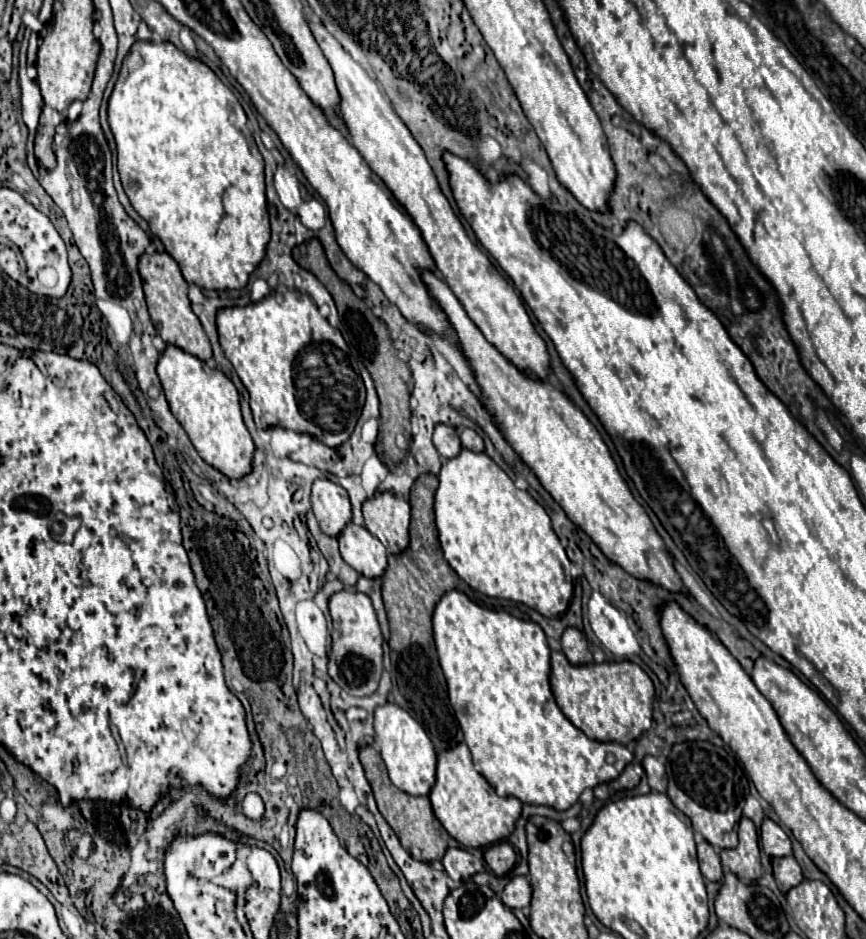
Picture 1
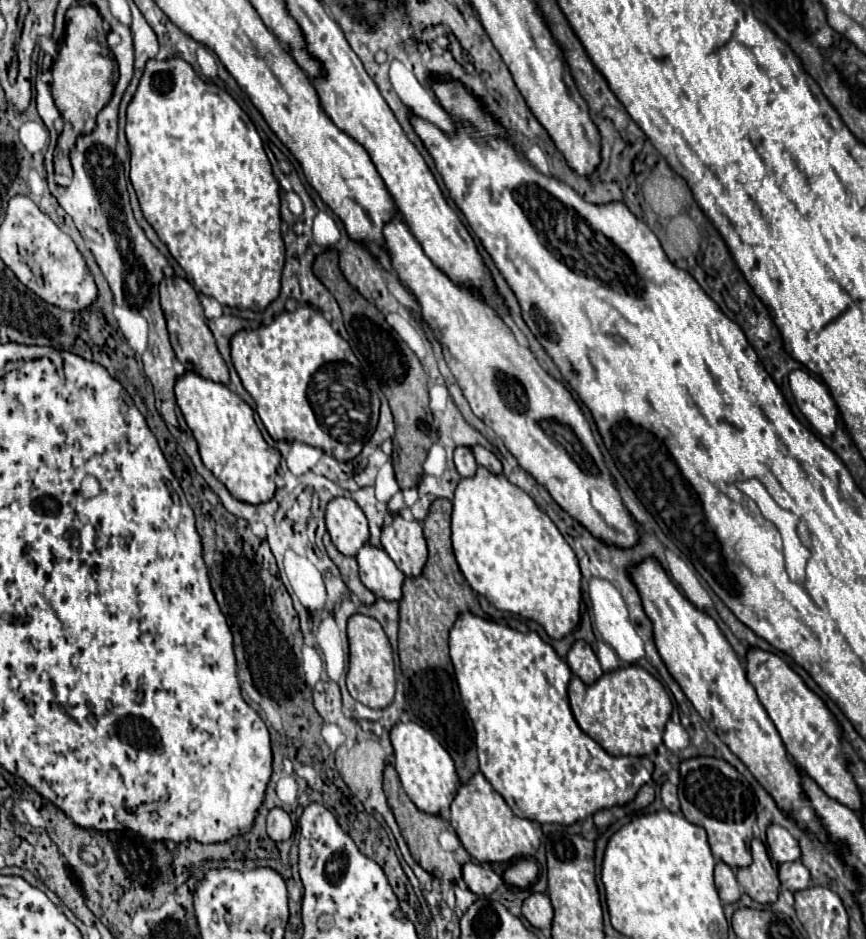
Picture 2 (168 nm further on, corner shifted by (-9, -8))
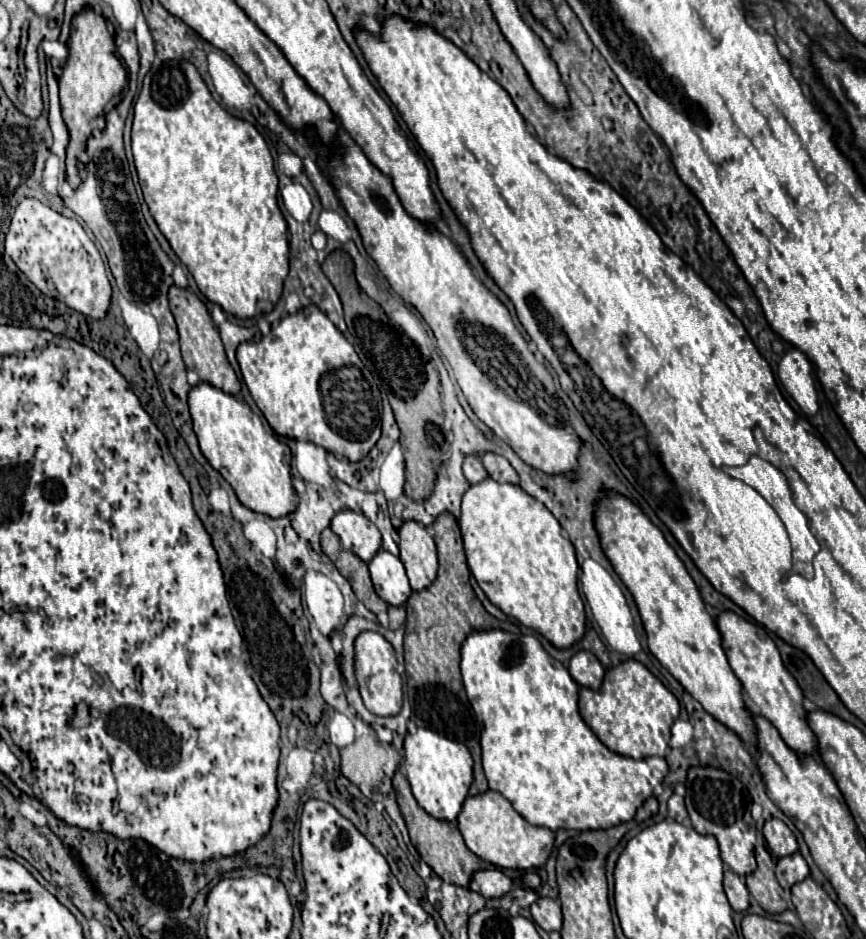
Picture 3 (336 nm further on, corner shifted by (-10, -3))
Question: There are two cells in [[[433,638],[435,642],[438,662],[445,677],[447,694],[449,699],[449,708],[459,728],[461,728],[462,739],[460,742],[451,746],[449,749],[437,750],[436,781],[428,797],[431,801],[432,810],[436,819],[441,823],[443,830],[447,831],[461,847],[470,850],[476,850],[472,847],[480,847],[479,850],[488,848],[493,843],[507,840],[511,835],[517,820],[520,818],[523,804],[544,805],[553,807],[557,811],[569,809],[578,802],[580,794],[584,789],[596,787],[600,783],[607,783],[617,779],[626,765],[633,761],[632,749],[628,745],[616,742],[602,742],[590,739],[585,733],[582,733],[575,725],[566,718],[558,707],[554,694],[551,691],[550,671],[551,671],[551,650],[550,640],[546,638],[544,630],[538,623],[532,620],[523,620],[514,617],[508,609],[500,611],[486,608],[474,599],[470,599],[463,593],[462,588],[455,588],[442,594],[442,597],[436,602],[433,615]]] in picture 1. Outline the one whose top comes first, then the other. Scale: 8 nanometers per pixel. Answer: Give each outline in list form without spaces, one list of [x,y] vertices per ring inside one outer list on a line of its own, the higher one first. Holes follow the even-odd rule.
[[[455,588],[453,591],[448,591],[442,594],[442,597],[436,602],[433,615],[433,638],[435,642],[438,662],[442,669],[442,674],[445,677],[445,684],[447,686],[447,694],[449,699],[449,708],[459,728],[461,728],[462,741],[466,743],[470,754],[472,756],[473,765],[476,771],[488,781],[490,786],[496,791],[500,797],[517,797],[522,804],[530,803],[531,805],[544,805],[553,807],[557,811],[564,811],[569,809],[578,802],[580,794],[584,789],[596,787],[600,783],[607,783],[617,779],[626,765],[633,761],[632,749],[628,745],[616,742],[602,742],[590,739],[585,733],[582,733],[575,725],[566,718],[558,707],[554,694],[551,691],[550,685],[550,671],[551,671],[551,650],[552,646],[550,640],[546,638],[544,630],[538,623],[532,620],[523,620],[514,617],[508,609],[500,611],[486,608],[474,599],[470,599],[463,593],[462,588]]]
[[[462,740],[449,749],[437,750],[436,781],[428,797],[436,819],[461,847],[476,850],[488,848],[493,843],[507,840],[523,804],[517,797],[500,797],[488,781],[476,771],[472,756]]]

